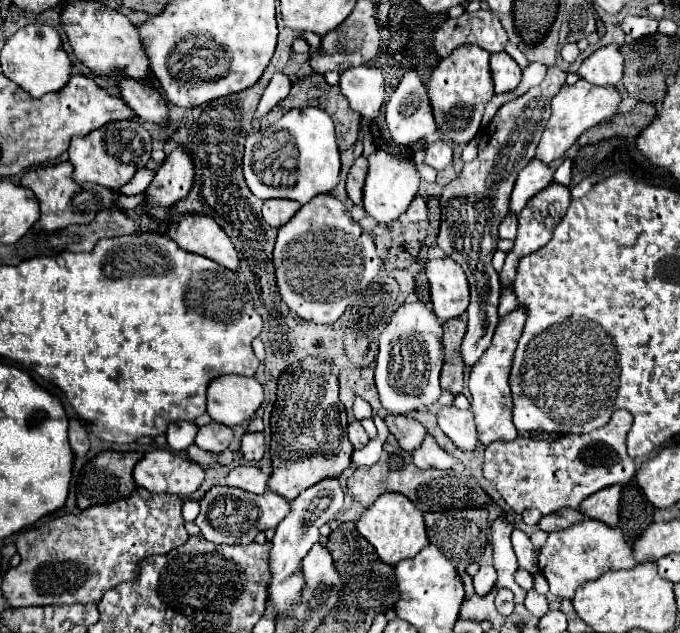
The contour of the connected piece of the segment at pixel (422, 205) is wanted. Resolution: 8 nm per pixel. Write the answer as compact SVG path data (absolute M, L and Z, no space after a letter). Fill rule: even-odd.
M420 194L412 200L412 204L408 206L406 210L406 215L410 218L410 222L420 222L426 220L428 216L428 208L426 208L426 201Z

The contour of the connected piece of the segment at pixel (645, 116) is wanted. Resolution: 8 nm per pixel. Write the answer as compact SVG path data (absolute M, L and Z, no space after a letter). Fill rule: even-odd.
M638 102L636 108L628 114L616 114L612 116L612 120L600 122L596 124L596 128L590 128L588 132L584 132L578 138L580 146L586 144L596 144L604 138L612 138L612 136L638 136L656 116L656 108L654 104L648 102Z

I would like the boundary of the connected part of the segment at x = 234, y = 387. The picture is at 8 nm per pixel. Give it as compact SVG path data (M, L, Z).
M220 376L208 386L208 414L214 422L226 426L240 426L250 422L262 406L264 394L256 378Z

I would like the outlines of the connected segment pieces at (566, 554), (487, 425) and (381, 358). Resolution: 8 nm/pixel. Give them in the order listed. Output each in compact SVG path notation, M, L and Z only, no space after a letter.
M588 518L566 530L556 530L548 534L546 544L538 552L540 572L546 576L550 592L558 600L572 600L580 584L596 580L608 570L628 570L636 564L638 562L632 558L632 548L624 540L620 528L608 528L606 524Z
M522 306L512 310L508 316L502 316L498 326L496 326L490 348L482 354L482 358L474 364L474 368L470 372L468 388L470 388L470 394L472 394L472 412L474 412L474 418L476 418L478 438L484 446L488 446L490 442L496 442L496 440L510 442L518 436L516 428L512 424L512 394L510 394L508 376L510 376L512 356L514 356L516 344L520 340L526 316L528 316L528 308L522 308Z
M422 302L402 304L394 312L388 328L380 334L374 382L382 408L390 414L408 414L416 408L436 404L442 394L438 380L442 362L442 326L436 322L434 312L430 312Z

